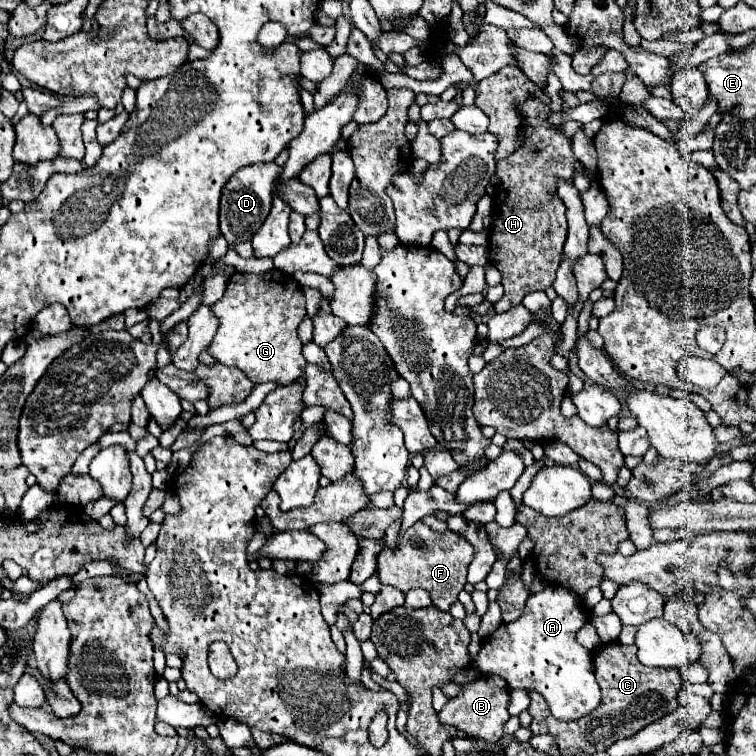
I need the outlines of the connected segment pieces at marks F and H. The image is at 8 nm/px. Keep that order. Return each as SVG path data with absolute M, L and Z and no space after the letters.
M417 522L407 532L399 534L395 552L383 548L381 558L377 558L377 574L383 584L391 584L403 592L423 586L431 594L433 606L437 606L439 610L449 610L467 582L467 566L471 560L473 546L465 540L465 536L451 530L445 534L437 534Z
M529 94L525 100L517 102L517 110L523 118L521 126L521 146L509 154L505 160L497 164L497 186L495 186L495 208L493 208L493 224L489 228L489 262L497 266L503 274L503 288L505 296L495 304L495 312L511 310L513 306L519 306L523 296L533 290L545 290L555 282L555 272L561 260L561 250L567 240L567 206L557 194L557 182L573 182L573 174L579 168L579 162L571 150L571 138L565 136L565 132L549 122L549 116L553 114L551 102L543 102L539 96Z

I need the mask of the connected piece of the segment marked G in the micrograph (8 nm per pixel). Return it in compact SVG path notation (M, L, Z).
M267 270L263 274L235 272L229 278L223 298L213 306L213 312L219 318L219 330L217 330L209 350L217 362L243 370L249 378L253 378L255 384L269 382L269 380L289 384L289 382L295 382L299 376L303 376L307 362L301 354L303 344L297 338L297 326L305 318L305 296L293 276L283 274L279 270Z

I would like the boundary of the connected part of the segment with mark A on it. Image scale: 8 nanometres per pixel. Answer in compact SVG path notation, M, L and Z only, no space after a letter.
M545 588L531 594L519 620L501 624L481 646L475 664L481 674L501 676L511 690L537 690L557 720L579 720L601 704L601 690L593 674L591 652L577 644L575 634L587 622L585 608L565 588Z

